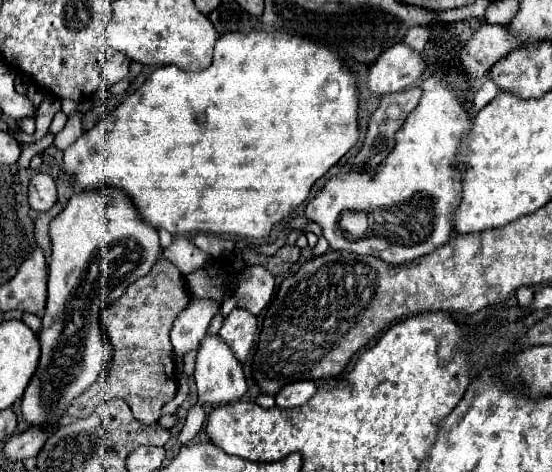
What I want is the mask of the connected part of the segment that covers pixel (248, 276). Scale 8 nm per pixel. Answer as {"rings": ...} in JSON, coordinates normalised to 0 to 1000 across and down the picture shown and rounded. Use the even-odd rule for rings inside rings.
{"rings":[[[451,566],[428,585],[435,604],[431,621],[431,650],[449,655],[453,663],[467,667],[489,638],[496,621],[496,583],[478,566]]]}

